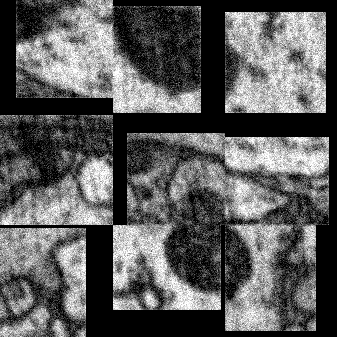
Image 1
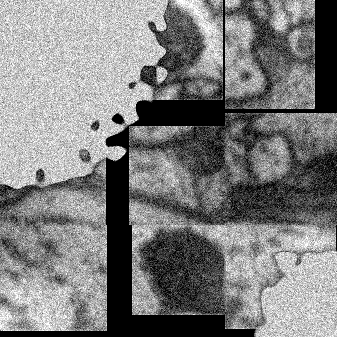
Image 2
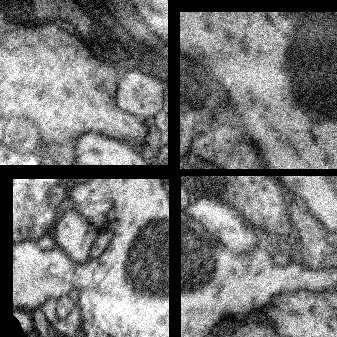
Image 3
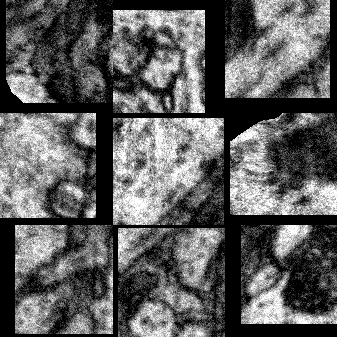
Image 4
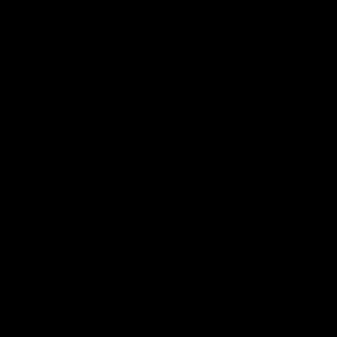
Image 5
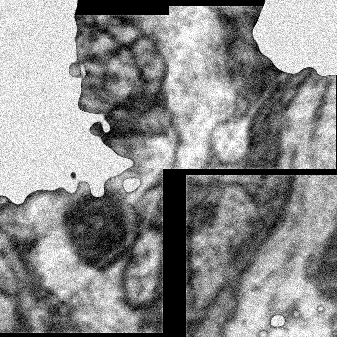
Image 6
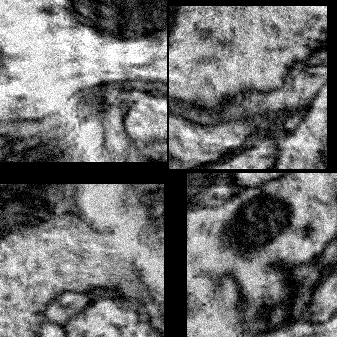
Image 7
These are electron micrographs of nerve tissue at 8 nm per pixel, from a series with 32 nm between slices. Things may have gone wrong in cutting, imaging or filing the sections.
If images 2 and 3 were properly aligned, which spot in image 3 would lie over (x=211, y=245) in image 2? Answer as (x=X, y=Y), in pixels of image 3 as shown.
(x=291, y=78)

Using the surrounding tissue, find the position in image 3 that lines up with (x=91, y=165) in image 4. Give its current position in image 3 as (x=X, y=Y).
(x=62, y=149)

